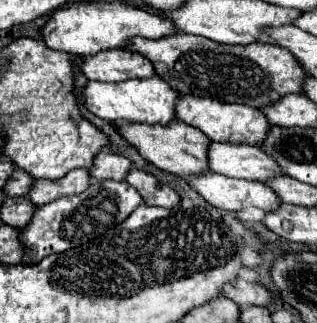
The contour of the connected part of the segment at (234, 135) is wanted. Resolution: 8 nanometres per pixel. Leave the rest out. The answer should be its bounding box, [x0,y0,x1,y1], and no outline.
[176,96,272,146]

